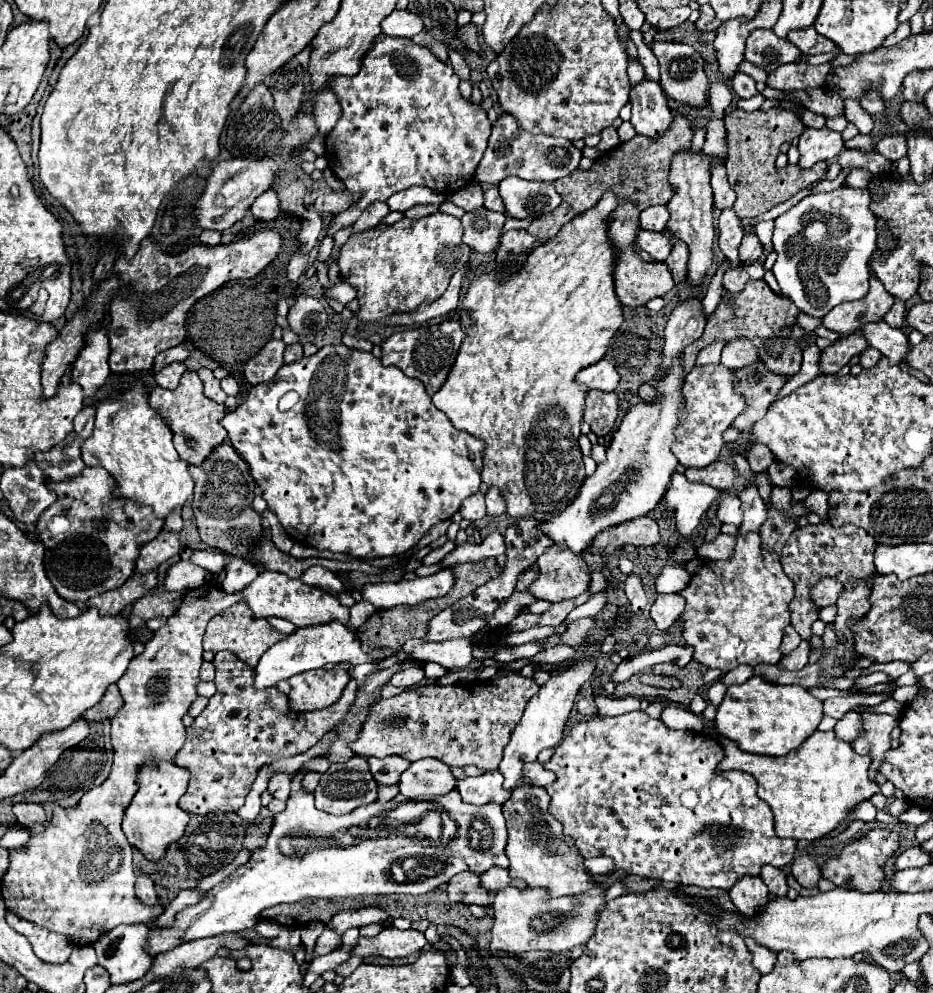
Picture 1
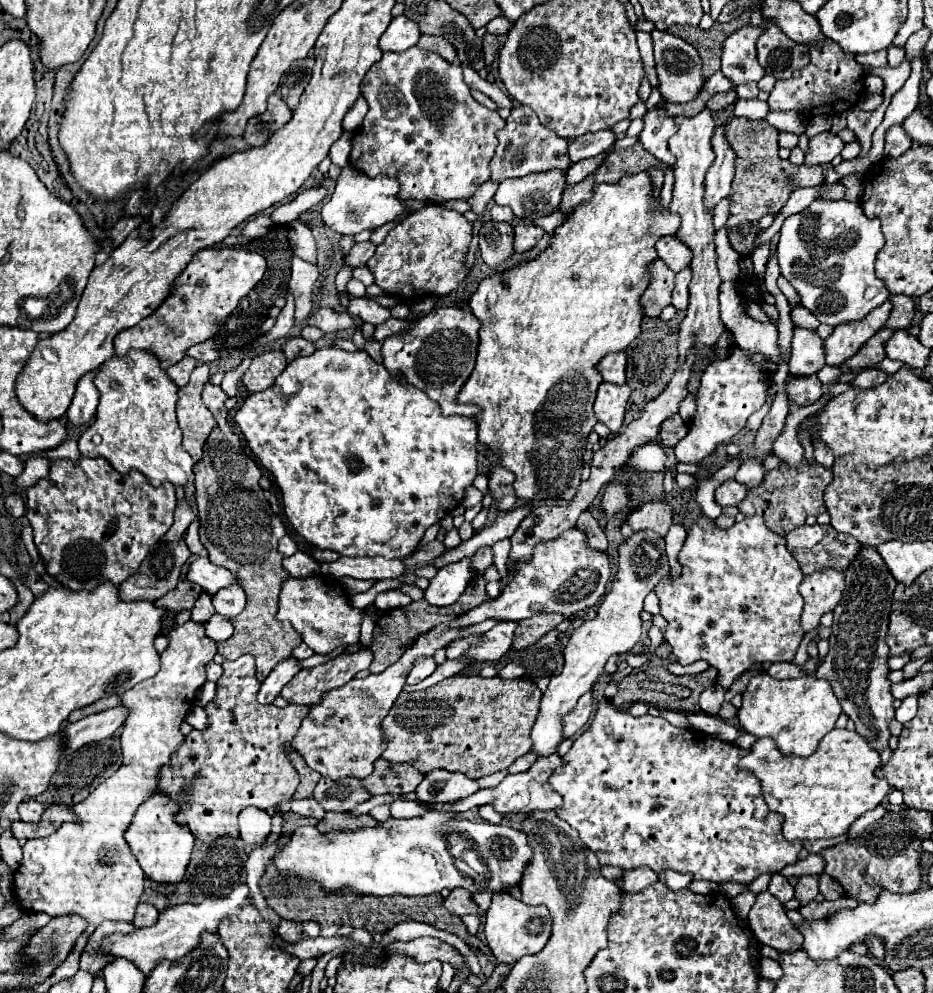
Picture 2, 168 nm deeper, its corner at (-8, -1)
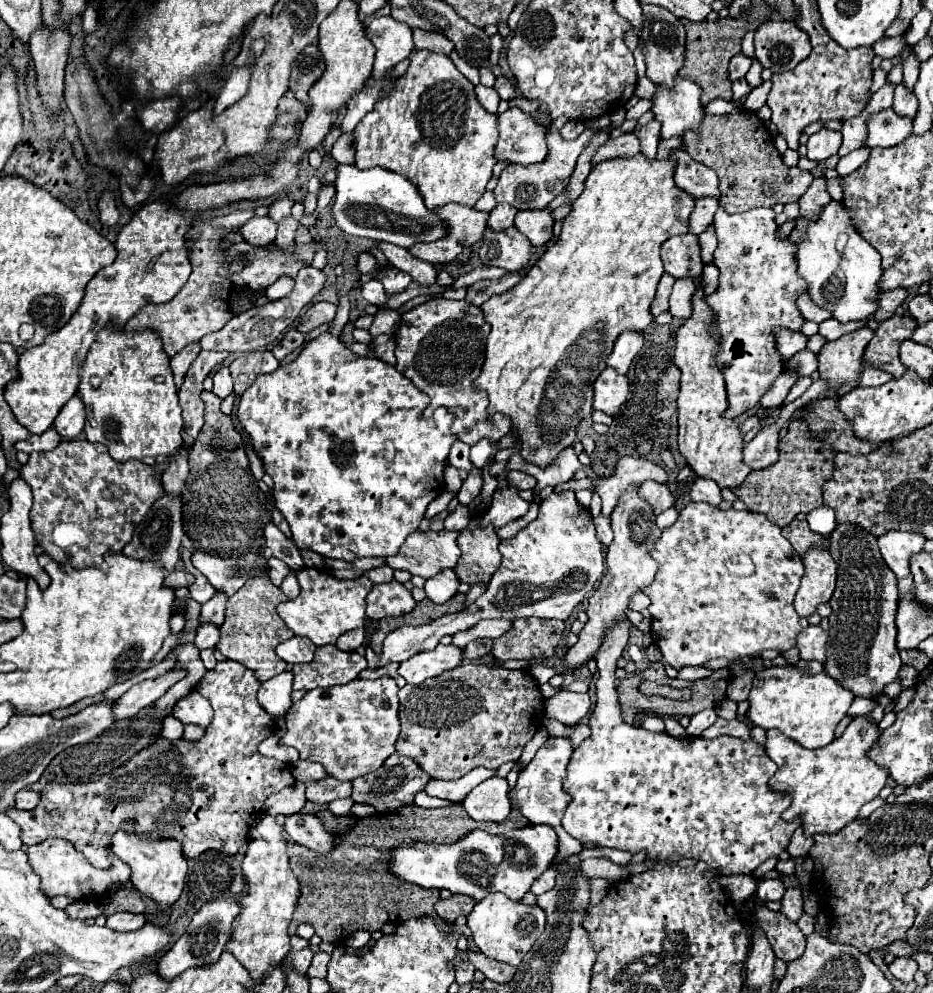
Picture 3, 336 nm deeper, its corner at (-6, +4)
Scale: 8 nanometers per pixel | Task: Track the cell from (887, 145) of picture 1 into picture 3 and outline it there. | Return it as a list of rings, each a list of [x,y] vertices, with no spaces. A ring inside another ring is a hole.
[[[894,109],[874,113],[868,121],[868,137],[864,147],[894,147],[912,133],[912,119],[900,117]]]

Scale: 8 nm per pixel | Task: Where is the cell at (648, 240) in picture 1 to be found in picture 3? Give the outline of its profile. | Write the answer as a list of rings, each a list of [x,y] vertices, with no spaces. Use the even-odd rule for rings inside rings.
[[[678,235],[670,237],[660,251],[664,271],[670,273],[674,279],[684,277],[700,277],[702,275],[702,259],[700,259],[700,245],[696,235]]]

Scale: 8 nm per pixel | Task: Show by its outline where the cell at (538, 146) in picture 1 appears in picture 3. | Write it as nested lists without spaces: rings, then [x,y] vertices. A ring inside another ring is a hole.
[[[508,107],[504,113],[498,113],[498,133],[498,161],[530,165],[546,159],[544,127],[536,125],[534,119],[518,111],[518,107]]]

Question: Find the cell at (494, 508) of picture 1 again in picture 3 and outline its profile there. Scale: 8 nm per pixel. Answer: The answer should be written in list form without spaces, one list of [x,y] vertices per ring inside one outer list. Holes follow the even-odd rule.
[[[510,471],[508,483],[516,489],[534,489],[536,487],[536,479],[528,473],[522,473],[522,471]]]

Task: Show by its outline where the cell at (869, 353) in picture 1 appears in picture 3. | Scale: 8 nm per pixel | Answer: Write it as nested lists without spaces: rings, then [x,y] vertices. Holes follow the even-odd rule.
[[[866,365],[864,371],[862,371],[862,375],[860,375],[860,385],[862,385],[862,387],[878,387],[878,385],[888,383],[890,379],[892,379],[890,373]]]

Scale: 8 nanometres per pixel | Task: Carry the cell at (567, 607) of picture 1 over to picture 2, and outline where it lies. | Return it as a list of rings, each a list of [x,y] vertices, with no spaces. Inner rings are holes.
[[[534,614],[528,620],[522,620],[514,634],[514,650],[524,650],[530,644],[536,644],[546,632],[554,630],[564,620],[564,614]]]

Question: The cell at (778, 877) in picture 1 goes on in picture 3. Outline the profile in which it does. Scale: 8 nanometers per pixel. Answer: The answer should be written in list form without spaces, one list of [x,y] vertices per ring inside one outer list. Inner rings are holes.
[[[766,879],[766,881],[760,881],[758,883],[758,899],[760,901],[780,901],[782,895],[784,895],[784,885],[780,879]]]

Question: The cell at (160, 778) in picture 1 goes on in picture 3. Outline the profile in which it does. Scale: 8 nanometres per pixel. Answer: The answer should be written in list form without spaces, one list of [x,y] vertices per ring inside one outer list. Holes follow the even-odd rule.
[[[124,823],[124,827],[112,837],[112,853],[124,861],[130,867],[130,883],[132,887],[152,899],[162,911],[166,911],[182,893],[184,889],[184,879],[186,879],[186,859],[182,855],[182,845],[178,841],[166,841],[166,839],[156,839],[156,841],[148,841],[148,839],[140,839],[134,831],[130,831],[134,827],[134,823]]]

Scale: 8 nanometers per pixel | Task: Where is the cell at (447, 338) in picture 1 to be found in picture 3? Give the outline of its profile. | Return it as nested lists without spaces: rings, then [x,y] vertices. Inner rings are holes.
[[[434,299],[428,303],[422,303],[418,307],[412,307],[402,315],[400,327],[394,333],[396,341],[396,369],[412,381],[416,389],[426,393],[432,401],[432,405],[442,405],[454,415],[454,435],[468,445],[476,445],[480,439],[488,439],[496,443],[502,435],[506,435],[512,429],[510,417],[502,413],[494,413],[492,419],[488,415],[488,395],[486,391],[474,389],[474,381],[480,375],[484,353],[486,353],[486,339],[490,335],[490,325],[484,321],[482,309],[468,303],[468,301],[448,301],[448,299]]]

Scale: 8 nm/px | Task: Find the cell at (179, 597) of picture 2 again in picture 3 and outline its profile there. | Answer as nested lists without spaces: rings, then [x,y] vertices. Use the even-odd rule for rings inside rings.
[[[172,571],[172,573],[168,573],[166,575],[166,581],[164,581],[168,587],[172,587],[172,589],[178,589],[178,587],[182,587],[182,585],[192,585],[194,583],[194,575],[192,573],[188,573],[188,571]]]

